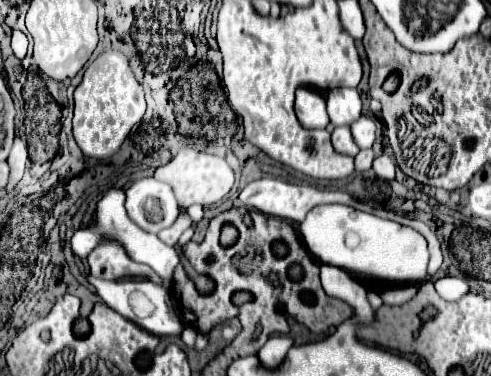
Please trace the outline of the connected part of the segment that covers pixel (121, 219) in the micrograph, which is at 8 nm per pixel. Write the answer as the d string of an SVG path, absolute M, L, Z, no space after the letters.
M117 188L107 190L105 196L97 202L95 224L93 226L87 226L87 228L79 228L73 234L73 238L71 238L73 254L79 256L81 260L85 260L91 254L91 250L97 248L99 242L103 242L103 240L115 240L115 242L119 242L125 248L127 256L133 262L147 264L151 268L175 268L179 264L179 256L177 256L175 248L167 246L155 234L149 234L149 232L145 232L145 230L141 230L139 226L133 224L133 220L127 216L127 210L125 210L125 192L123 190L117 190Z

